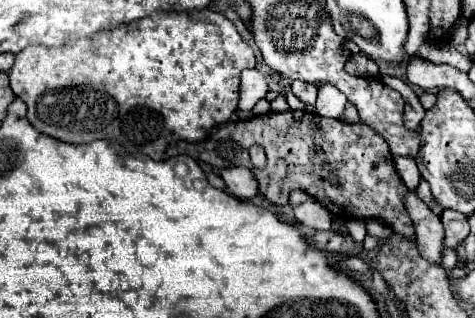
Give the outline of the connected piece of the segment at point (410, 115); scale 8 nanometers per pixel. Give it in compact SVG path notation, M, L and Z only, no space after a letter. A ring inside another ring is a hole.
M380 75L380 79L382 79L382 83L384 85L388 85L388 87L392 87L392 89L396 89L402 97L404 97L404 101L406 101L406 111L404 111L404 123L408 125L408 129L418 129L420 127L420 121L422 121L422 117L424 117L424 107L420 105L420 101L418 101L418 97L416 97L416 93L404 83L404 81L400 81L400 79L396 79L396 77L390 77L390 75Z

